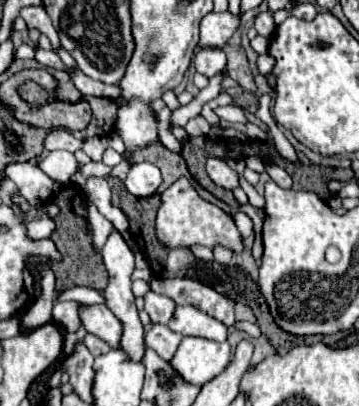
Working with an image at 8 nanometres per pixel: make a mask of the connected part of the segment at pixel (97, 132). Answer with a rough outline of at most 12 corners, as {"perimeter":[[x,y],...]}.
{"perimeter":[[107,98],[89,100],[93,118],[81,138],[111,134],[117,106]]}

